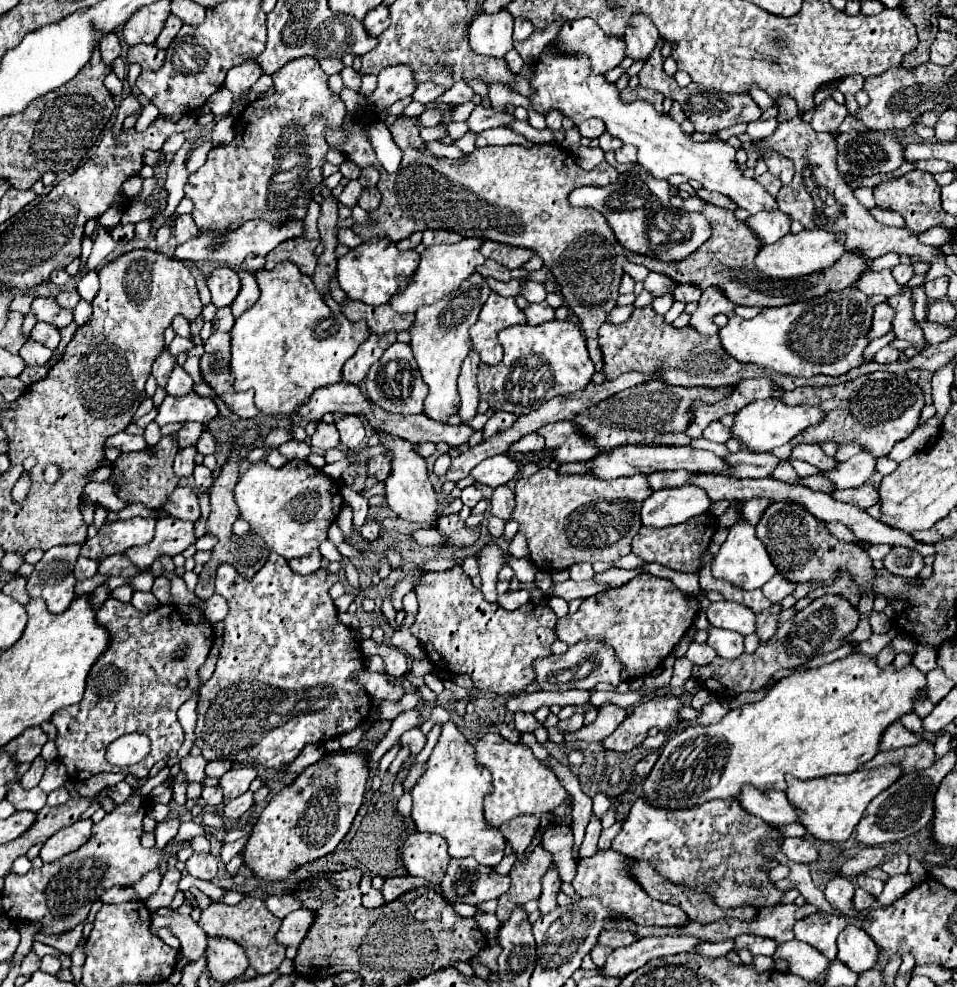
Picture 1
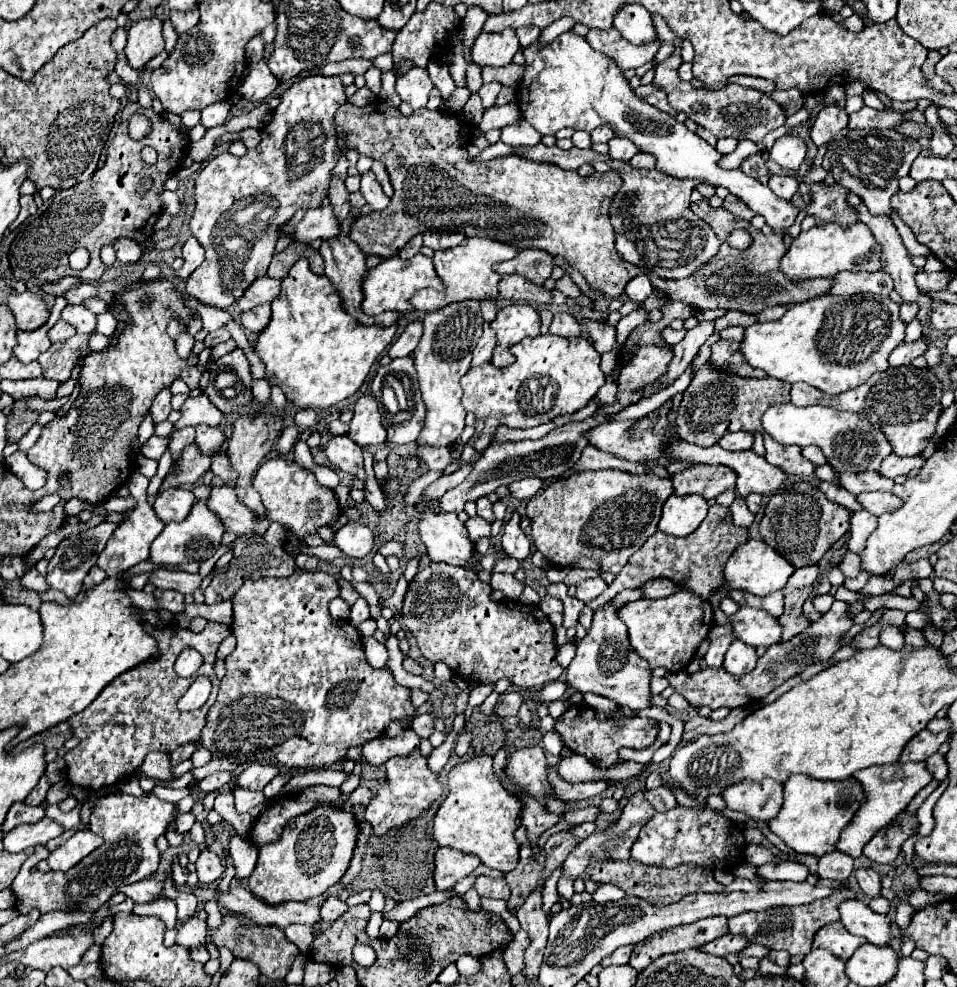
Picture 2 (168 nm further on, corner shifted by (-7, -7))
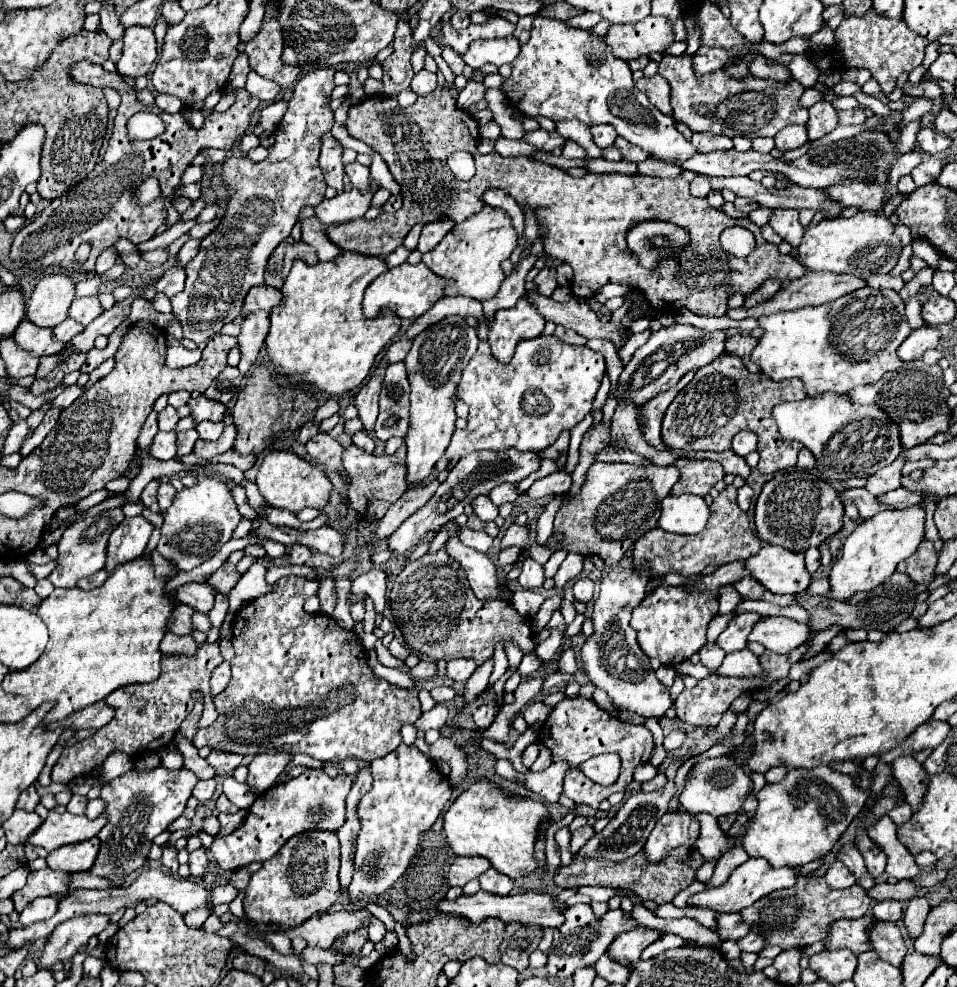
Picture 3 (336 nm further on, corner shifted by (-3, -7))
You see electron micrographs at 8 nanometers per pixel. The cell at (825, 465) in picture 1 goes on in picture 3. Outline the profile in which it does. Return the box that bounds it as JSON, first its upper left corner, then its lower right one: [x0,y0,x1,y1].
[867,456,905,496]

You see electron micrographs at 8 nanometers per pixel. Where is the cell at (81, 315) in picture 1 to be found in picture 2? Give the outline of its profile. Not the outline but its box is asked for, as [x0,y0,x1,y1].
[89,330,109,350]

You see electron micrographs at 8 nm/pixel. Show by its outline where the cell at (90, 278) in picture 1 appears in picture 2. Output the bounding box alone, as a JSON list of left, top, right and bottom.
[97,310,117,336]

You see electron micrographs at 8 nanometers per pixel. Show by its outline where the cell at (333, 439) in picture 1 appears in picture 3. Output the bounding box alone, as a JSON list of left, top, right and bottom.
[343,446,407,520]

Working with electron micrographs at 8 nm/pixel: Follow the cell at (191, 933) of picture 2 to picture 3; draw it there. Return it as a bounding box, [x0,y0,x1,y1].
[185,906,211,928]

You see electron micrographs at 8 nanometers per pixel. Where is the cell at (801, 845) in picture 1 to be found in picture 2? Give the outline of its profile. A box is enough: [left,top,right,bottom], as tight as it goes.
[817,852,853,880]

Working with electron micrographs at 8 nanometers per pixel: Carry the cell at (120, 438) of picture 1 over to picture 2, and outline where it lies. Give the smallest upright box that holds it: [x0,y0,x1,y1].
[141,436,169,460]

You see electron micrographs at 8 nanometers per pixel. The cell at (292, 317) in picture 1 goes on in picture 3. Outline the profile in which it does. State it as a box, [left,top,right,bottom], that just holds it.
[265,252,401,396]

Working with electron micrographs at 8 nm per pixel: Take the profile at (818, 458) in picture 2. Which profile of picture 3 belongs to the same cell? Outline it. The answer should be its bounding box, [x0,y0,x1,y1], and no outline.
[797,448,815,470]

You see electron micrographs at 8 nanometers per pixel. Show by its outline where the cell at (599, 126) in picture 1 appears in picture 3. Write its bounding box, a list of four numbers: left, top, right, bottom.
[591,124,617,148]

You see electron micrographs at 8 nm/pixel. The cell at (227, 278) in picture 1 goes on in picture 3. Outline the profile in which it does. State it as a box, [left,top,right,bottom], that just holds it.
[243,284,281,314]

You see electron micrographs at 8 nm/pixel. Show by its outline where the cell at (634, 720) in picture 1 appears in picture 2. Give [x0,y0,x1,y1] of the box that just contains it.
[555,702,659,768]

